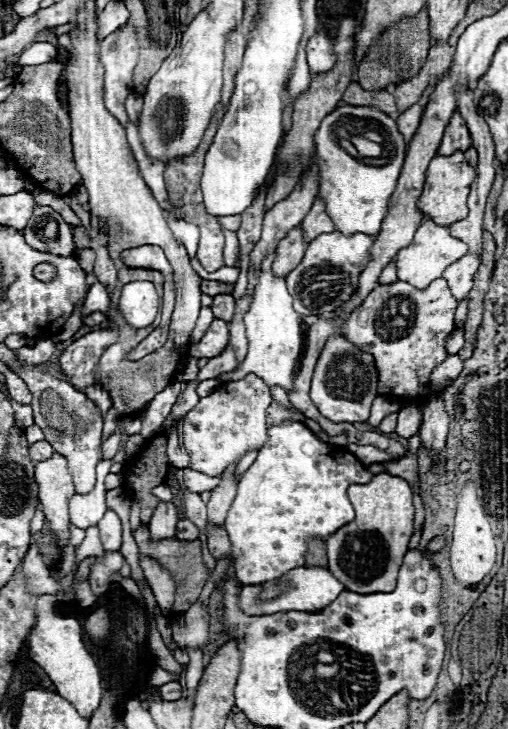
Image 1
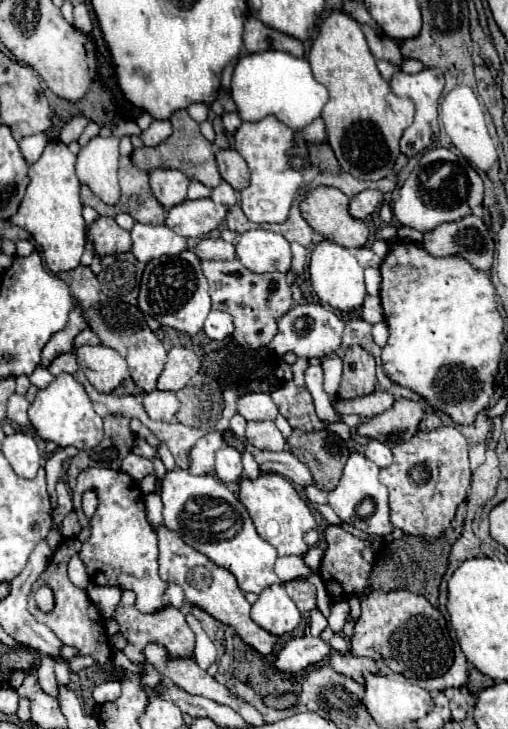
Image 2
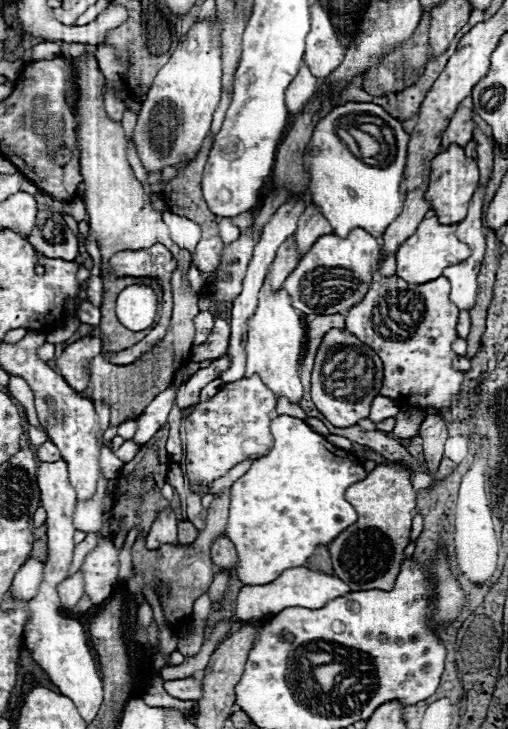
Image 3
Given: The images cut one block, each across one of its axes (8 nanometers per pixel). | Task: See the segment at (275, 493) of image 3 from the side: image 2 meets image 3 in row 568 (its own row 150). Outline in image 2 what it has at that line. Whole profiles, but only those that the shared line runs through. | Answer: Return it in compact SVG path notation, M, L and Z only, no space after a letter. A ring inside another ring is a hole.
M266 116L260 122L242 122L236 132L236 152L246 160L250 168L250 186L240 190L240 204L244 214L252 222L284 222L288 218L294 196L304 188L302 170L290 168L288 148L294 146L294 132L278 122L274 116Z

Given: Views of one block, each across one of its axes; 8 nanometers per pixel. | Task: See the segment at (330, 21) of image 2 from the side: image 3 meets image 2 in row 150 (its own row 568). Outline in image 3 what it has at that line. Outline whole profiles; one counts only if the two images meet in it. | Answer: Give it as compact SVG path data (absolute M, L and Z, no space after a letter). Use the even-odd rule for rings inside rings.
M406 462L378 464L364 480L346 490L346 500L356 508L358 522L346 528L330 546L334 574L342 578L354 592L392 588L402 552L410 542L412 512L416 508L416 490L412 486L412 468Z

